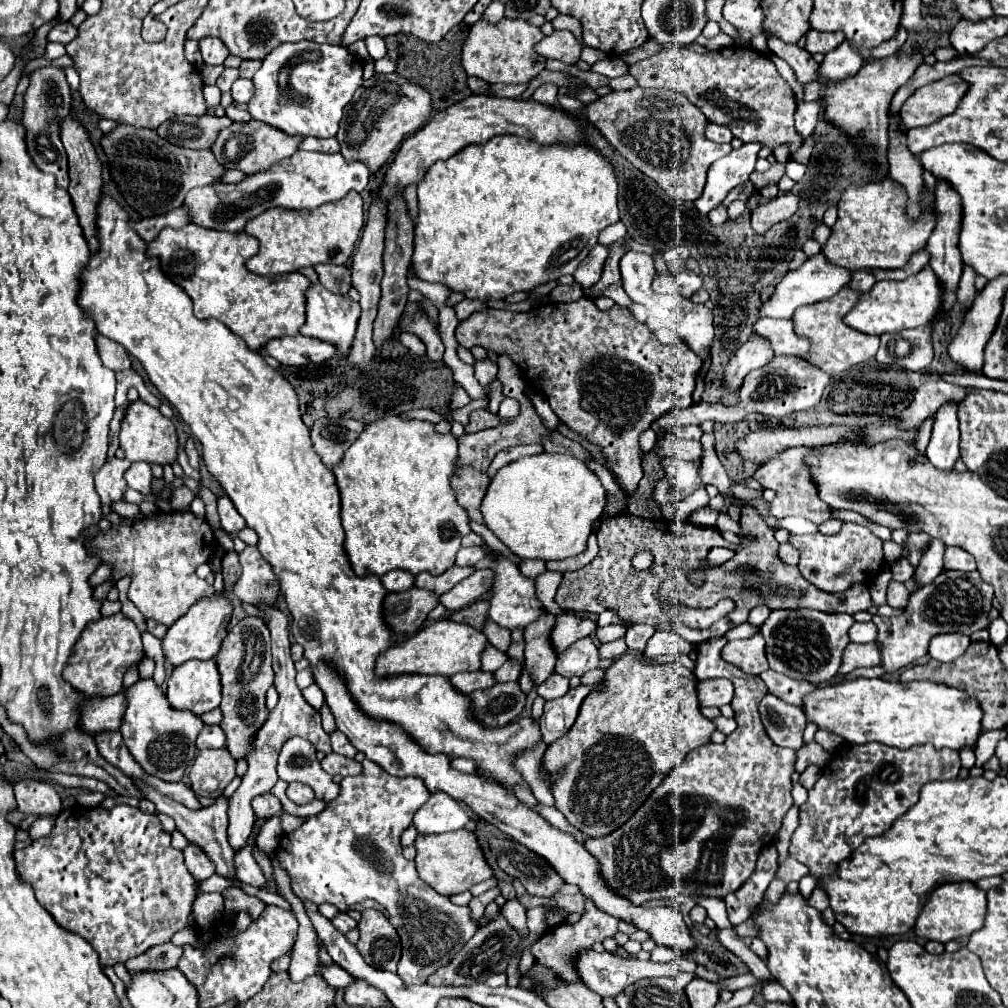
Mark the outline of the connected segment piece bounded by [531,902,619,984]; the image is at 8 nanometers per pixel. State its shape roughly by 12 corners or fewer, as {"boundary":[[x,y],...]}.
{"boundary":[[591,902],[531,946],[537,964],[575,984],[575,958],[617,934]]}

